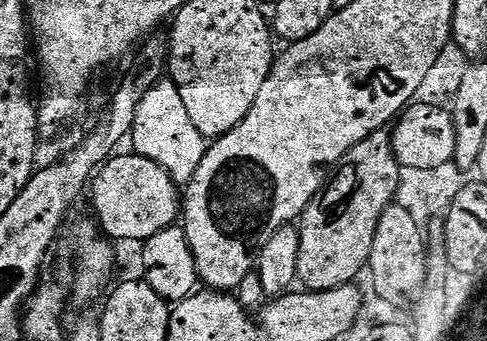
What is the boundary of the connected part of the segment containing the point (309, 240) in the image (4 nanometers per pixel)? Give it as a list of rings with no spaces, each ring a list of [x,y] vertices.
[[[384,130],[355,144],[335,165],[337,176],[325,183],[298,221],[298,280],[305,289],[325,292],[350,284],[357,279],[355,276],[360,271],[363,273],[367,269],[378,222],[396,199],[400,170],[392,149],[392,137]]]

